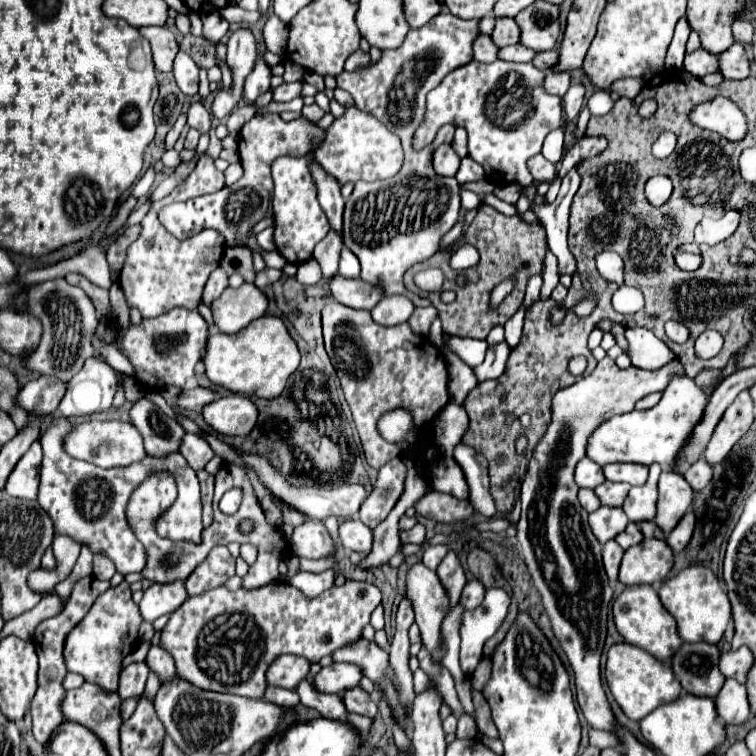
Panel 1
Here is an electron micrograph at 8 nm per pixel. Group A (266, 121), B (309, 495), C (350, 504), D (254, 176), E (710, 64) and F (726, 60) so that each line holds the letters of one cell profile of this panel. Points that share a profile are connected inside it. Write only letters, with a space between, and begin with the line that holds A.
A D
B C
E
F

